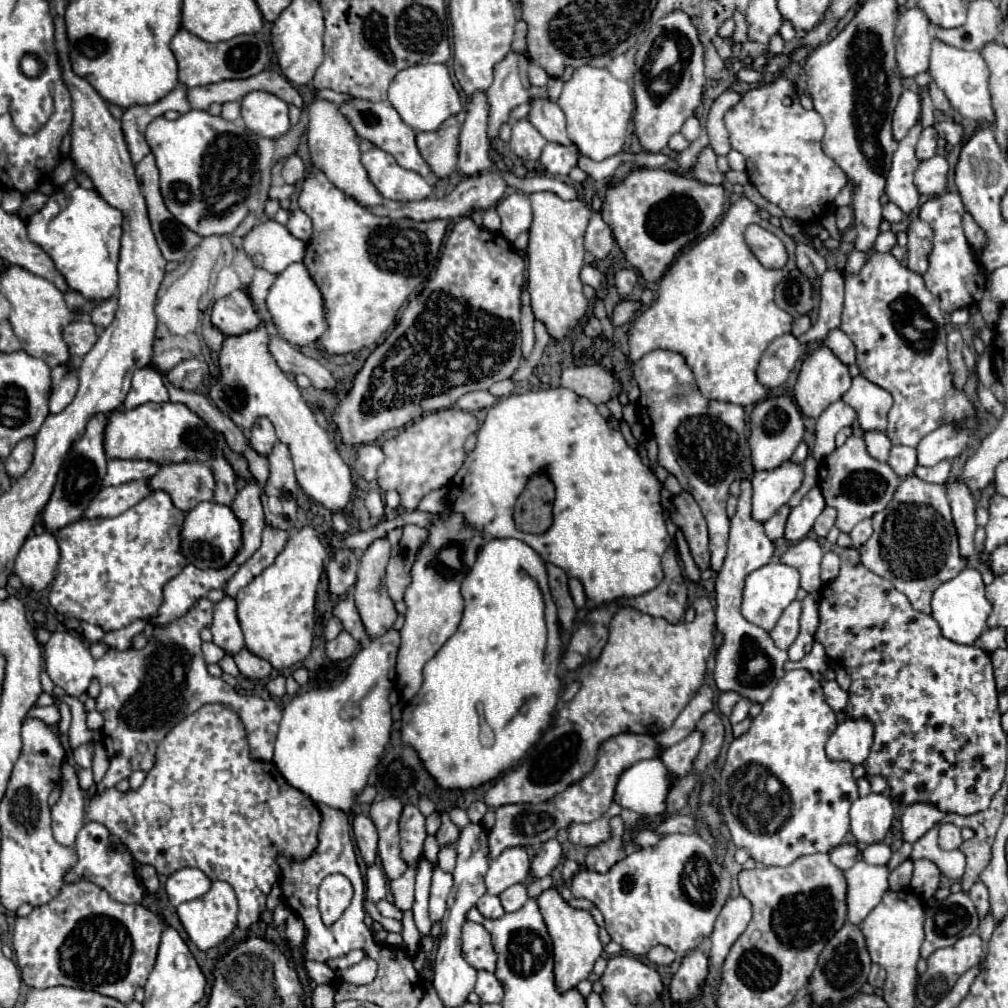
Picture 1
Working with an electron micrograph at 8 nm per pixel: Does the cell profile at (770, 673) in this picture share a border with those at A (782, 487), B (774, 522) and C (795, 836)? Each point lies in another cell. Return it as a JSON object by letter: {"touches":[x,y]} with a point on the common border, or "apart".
{"A":{"touches":[751,504]},"B":{"touches":[767,535]},"C":{"touches":[775,686]}}

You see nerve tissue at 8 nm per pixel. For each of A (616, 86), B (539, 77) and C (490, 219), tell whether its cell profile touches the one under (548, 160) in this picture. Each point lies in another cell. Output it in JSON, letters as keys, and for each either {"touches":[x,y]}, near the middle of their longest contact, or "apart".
{"A":{"touches":[577,147]},"B":"apart","C":"apart"}

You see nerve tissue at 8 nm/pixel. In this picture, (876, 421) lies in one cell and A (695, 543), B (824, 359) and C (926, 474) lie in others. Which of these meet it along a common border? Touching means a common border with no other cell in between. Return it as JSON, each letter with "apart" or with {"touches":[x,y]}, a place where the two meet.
{"A":"apart","B":{"touches":[847,389]},"C":"apart"}

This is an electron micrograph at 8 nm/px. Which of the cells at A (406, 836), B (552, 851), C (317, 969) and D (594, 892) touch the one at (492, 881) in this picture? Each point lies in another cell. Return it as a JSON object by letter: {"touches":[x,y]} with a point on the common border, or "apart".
{"A":"apart","B":{"touches":[530,868]},"C":"apart","D":"apart"}

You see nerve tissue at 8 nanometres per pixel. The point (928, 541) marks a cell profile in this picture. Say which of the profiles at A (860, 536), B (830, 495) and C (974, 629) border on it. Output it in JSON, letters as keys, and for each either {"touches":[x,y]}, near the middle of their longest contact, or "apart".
{"A":{"touches":[865,541]},"B":{"touches":[893,495]},"C":{"touches":[941,584]}}

